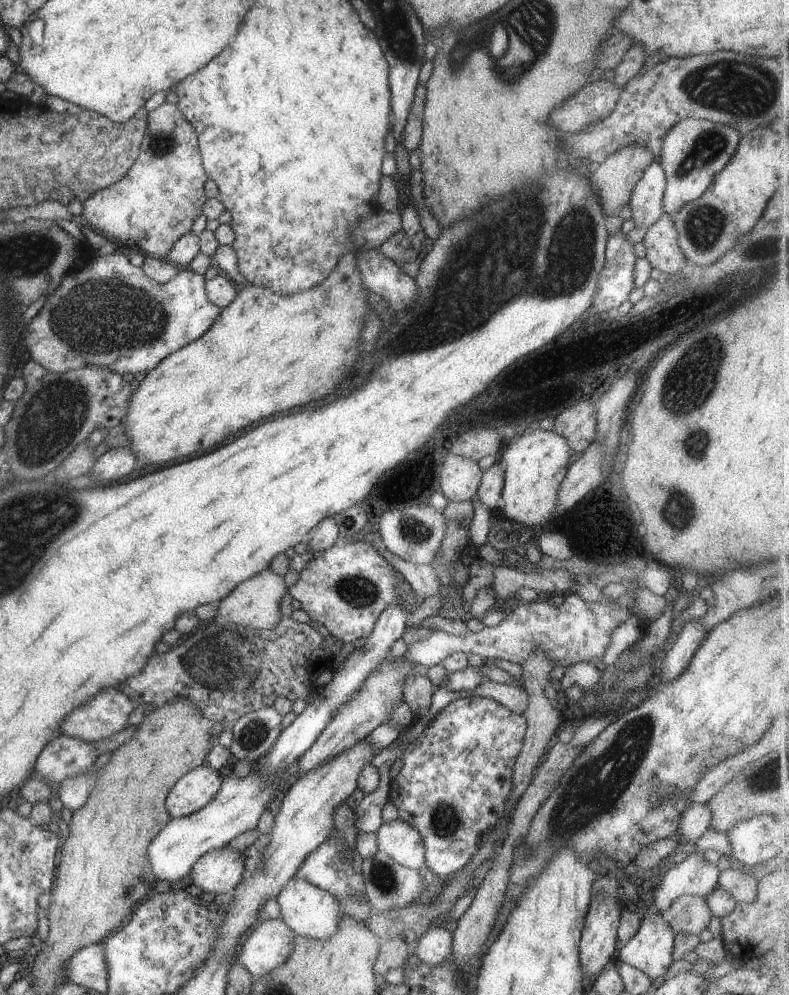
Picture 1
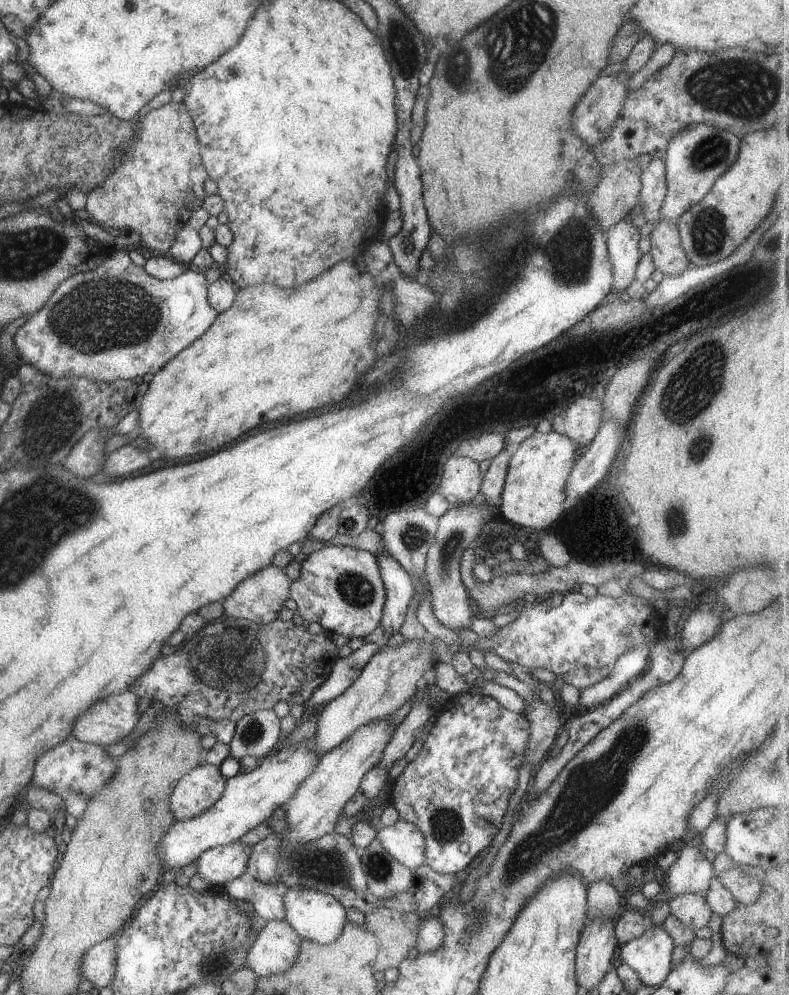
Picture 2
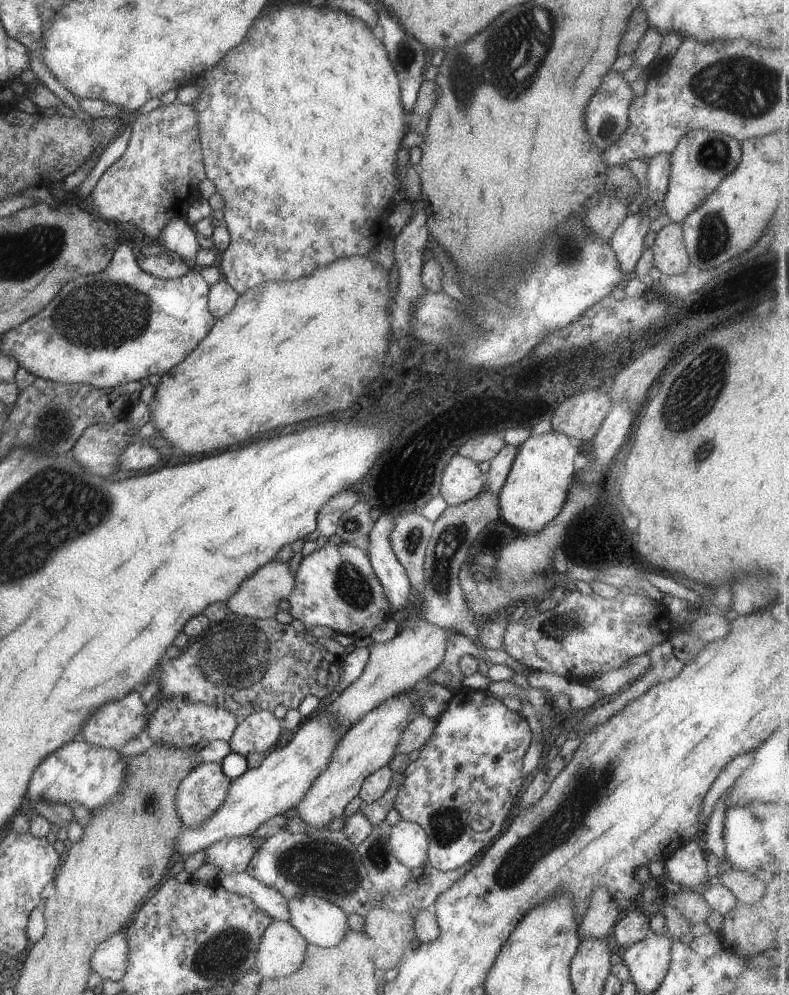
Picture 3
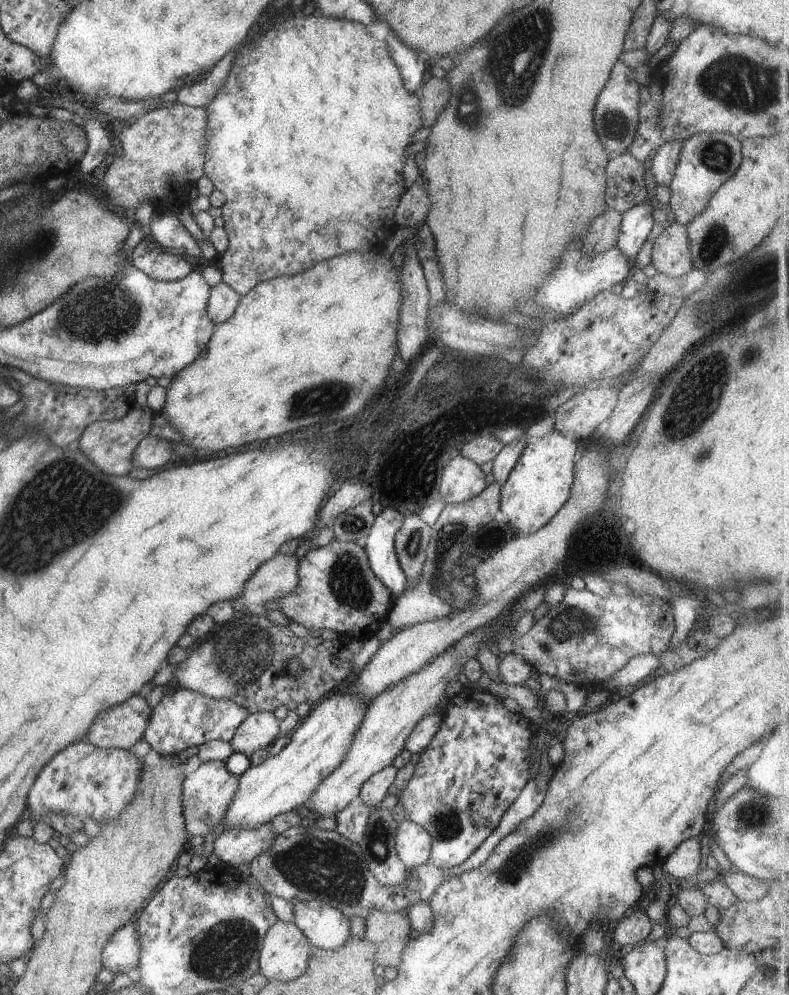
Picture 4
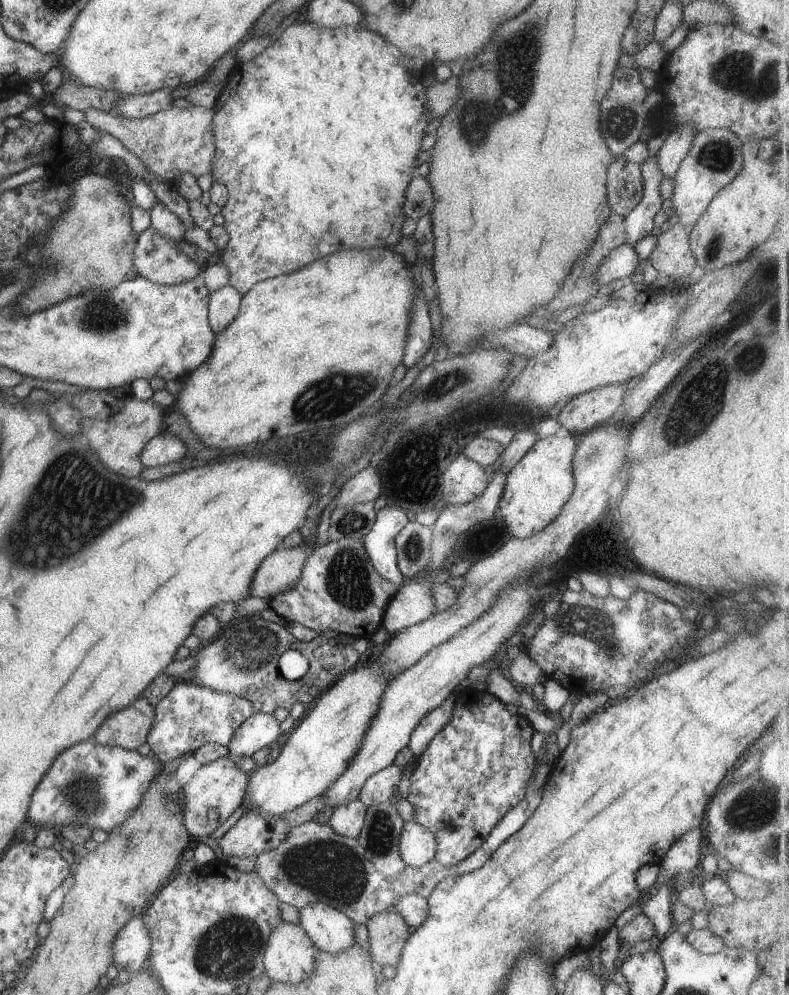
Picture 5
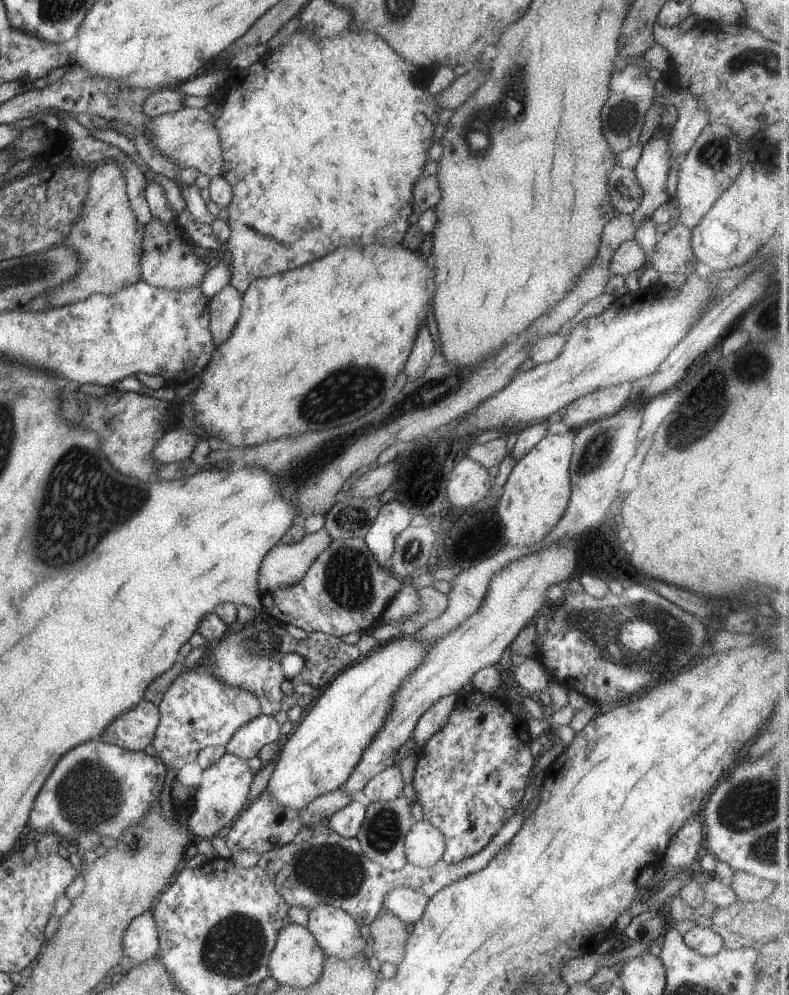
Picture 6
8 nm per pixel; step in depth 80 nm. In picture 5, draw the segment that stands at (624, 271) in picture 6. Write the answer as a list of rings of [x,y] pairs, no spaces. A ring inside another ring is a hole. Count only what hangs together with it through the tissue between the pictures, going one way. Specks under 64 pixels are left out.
[[[625,243],[615,248],[602,262],[594,276],[600,286],[612,282],[612,280],[628,279],[643,266],[636,249]]]

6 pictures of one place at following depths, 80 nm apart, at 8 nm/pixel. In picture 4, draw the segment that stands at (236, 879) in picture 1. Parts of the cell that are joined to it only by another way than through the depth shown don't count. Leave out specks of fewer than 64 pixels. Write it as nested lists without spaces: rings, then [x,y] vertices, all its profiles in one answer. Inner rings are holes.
[[[270,823],[255,829],[228,829],[216,838],[213,853],[220,857],[220,866],[235,871],[238,865],[250,863],[253,858],[267,851],[277,836]]]

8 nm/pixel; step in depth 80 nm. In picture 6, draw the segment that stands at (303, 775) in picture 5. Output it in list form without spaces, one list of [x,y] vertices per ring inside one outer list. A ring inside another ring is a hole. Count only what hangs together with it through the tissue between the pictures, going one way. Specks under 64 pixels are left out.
[[[404,635],[398,640],[382,644],[380,650],[376,650],[374,654],[366,656],[362,662],[355,663],[344,670],[325,688],[313,707],[304,713],[303,720],[295,726],[292,733],[283,739],[276,766],[262,794],[268,794],[276,804],[284,808],[298,811],[308,806],[318,796],[329,794],[340,788],[350,778],[354,766],[358,764],[360,756],[364,754],[364,750],[368,748],[376,732],[380,732],[380,728],[384,726],[392,710],[396,690],[422,664],[422,660],[432,650],[432,646],[433,644],[424,646],[420,640]]]

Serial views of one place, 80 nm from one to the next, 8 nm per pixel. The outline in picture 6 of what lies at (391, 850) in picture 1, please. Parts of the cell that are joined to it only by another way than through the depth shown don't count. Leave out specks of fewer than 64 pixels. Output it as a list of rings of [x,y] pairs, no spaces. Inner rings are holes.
[[[428,820],[415,821],[404,842],[407,863],[424,869],[439,862],[446,849],[444,834],[428,824]]]

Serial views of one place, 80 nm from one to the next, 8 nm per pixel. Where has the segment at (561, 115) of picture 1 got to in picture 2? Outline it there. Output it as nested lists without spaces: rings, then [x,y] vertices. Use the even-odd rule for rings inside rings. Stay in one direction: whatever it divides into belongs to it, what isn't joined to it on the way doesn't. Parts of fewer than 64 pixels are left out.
[[[615,75],[598,77],[572,111],[572,124],[580,138],[598,146],[621,116],[628,88]]]

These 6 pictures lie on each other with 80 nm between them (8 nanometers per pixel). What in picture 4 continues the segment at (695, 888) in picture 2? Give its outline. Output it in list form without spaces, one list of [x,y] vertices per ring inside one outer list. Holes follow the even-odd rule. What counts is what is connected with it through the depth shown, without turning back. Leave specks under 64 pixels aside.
[[[690,837],[683,840],[660,865],[670,880],[680,878],[684,884],[696,884],[698,872],[705,867],[699,838]]]

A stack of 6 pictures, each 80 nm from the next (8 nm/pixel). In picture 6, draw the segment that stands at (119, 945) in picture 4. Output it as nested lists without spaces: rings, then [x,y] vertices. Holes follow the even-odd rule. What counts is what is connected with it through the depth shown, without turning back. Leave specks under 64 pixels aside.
[[[148,910],[128,924],[122,936],[122,952],[124,957],[131,958],[135,967],[157,957],[158,948],[160,942],[156,920],[152,916],[152,911]]]

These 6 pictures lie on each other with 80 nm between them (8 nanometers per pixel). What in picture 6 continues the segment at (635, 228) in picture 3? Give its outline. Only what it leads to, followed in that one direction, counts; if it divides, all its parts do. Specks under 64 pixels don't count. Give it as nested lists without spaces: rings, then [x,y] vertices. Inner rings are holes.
[[[666,128],[656,130],[644,146],[640,161],[633,169],[643,191],[642,202],[631,215],[636,230],[642,222],[650,220],[652,214],[662,204],[670,202],[670,197],[666,194],[666,181],[671,168],[670,154],[668,154],[669,137],[670,130]]]

